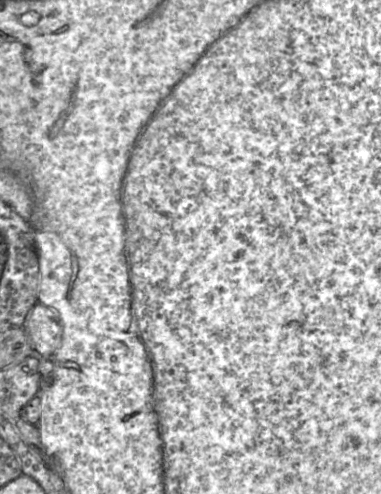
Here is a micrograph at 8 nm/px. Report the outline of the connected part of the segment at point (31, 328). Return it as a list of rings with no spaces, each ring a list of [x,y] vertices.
[[[38,301],[28,313],[23,327],[34,354],[40,358],[52,358],[63,336],[59,313]]]

